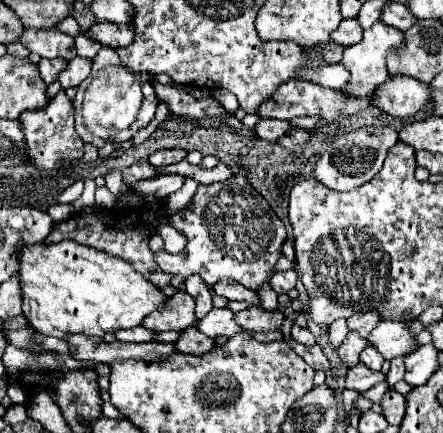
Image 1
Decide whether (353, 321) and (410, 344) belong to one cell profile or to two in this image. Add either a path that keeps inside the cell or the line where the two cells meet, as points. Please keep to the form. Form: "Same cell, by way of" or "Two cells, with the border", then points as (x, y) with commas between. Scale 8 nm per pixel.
Two cells, with the border (367, 339), (370, 337), (370, 334), (374, 331), (374, 328), (376, 328), (376, 326), (381, 321)

